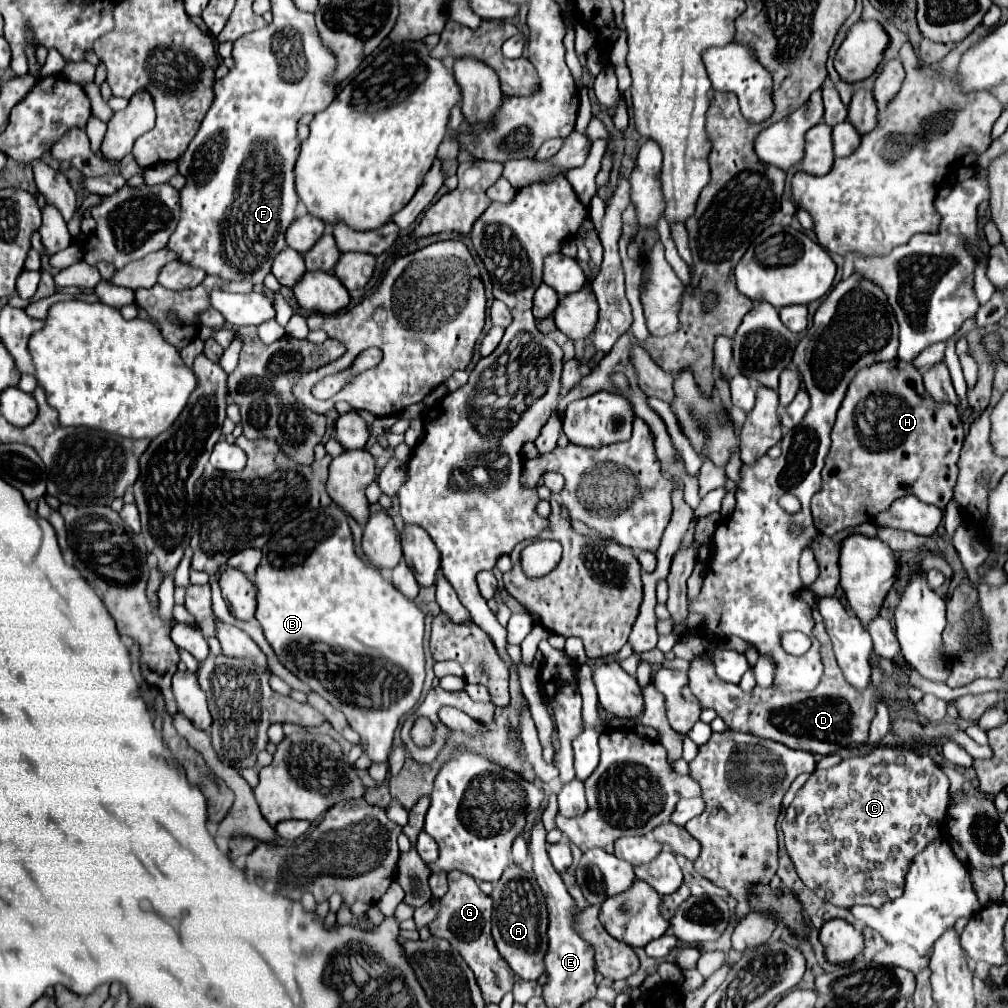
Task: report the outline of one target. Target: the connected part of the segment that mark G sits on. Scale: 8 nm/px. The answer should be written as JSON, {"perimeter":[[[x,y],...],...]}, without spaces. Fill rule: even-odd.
{"perimeter":[[[458,870],[448,872],[448,886],[450,886],[448,892],[440,898],[438,916],[428,924],[428,930],[430,930],[432,936],[448,940],[454,946],[454,950],[458,950],[462,954],[466,964],[476,974],[476,982],[482,990],[482,996],[488,998],[492,1004],[498,1004],[502,1000],[502,996],[512,990],[514,972],[510,970],[510,966],[500,956],[500,952],[494,944],[492,932],[490,932],[492,898],[486,896],[478,888],[476,880],[470,874],[462,874]]]}

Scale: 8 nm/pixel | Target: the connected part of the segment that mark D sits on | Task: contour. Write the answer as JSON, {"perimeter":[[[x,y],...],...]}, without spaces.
{"perimeter":[[[824,624],[814,626],[814,636],[820,640],[822,660],[824,660],[824,676],[816,690],[812,692],[794,692],[782,694],[774,688],[754,688],[752,692],[742,692],[740,686],[722,682],[714,672],[714,662],[708,654],[698,654],[690,660],[688,668],[688,686],[692,694],[700,700],[702,708],[714,708],[718,716],[726,722],[730,730],[750,732],[760,738],[770,738],[790,748],[800,748],[812,754],[836,754],[844,750],[852,742],[864,742],[868,738],[870,722],[876,714],[874,708],[874,686],[870,684],[864,692],[856,692],[838,670],[834,662],[834,652],[830,646],[830,638],[824,630]]]}

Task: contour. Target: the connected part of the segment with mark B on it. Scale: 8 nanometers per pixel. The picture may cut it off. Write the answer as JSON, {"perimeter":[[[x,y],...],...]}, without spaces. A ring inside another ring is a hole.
{"perimeter":[[[330,504],[328,508],[322,508],[322,510],[308,510],[298,520],[294,520],[292,524],[280,528],[280,532],[276,536],[272,536],[272,542],[262,548],[262,562],[258,564],[258,570],[254,576],[254,586],[256,586],[256,602],[258,602],[256,620],[260,622],[264,636],[270,642],[270,646],[274,648],[278,660],[294,676],[298,676],[304,684],[308,684],[316,694],[320,694],[334,708],[344,712],[348,724],[360,734],[362,748],[372,762],[388,762],[388,754],[392,750],[392,738],[394,738],[394,732],[398,728],[398,722],[404,714],[408,714],[418,704],[420,694],[422,694],[422,684],[424,684],[424,646],[422,646],[422,642],[424,642],[422,640],[424,638],[424,614],[422,614],[422,610],[412,600],[408,600],[404,594],[400,594],[390,582],[386,582],[376,568],[368,566],[362,558],[356,556],[348,518],[336,504]]]}

